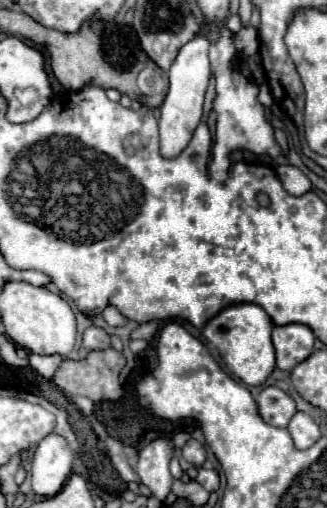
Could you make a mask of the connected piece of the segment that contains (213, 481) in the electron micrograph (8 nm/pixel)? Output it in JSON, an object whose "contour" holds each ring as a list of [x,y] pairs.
{"contour":[[[201,468],[197,478],[195,478],[205,490],[209,492],[215,492],[219,488],[219,474],[215,470],[207,470],[207,468]]]}

